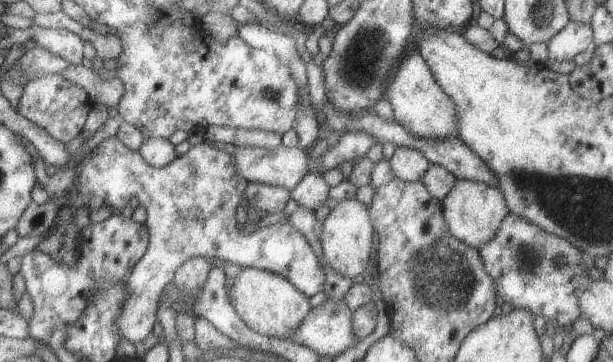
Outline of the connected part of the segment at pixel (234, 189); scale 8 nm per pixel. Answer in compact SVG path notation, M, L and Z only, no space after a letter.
M115 134L98 144L77 168L79 188L65 192L69 202L61 206L55 224L41 238L37 248L50 254L56 263L77 266L83 254L82 226L86 214L103 205L122 208L125 199L136 196L139 205L146 209L145 223L151 238L147 254L127 276L129 296L121 304L117 318L124 339L141 343L153 332L163 292L174 282L178 268L193 257L208 257L212 261L232 262L283 275L309 298L325 290L327 274L309 240L293 224L271 224L253 234L241 230L237 205L239 199L246 196L250 181L237 170L233 154L215 148L207 140L191 146L171 164L154 167L143 158L140 150L133 150Z

